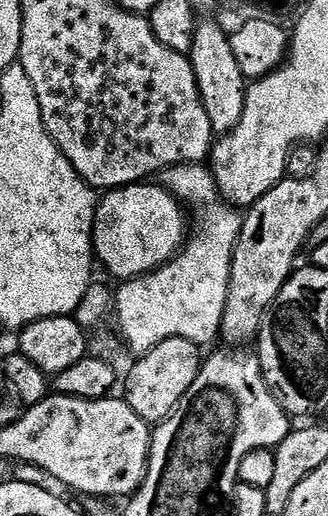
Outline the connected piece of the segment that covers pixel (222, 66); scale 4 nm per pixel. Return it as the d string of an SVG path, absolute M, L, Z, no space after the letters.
M201 19L196 26L190 53L202 106L206 106L206 118L210 118L210 126L217 137L235 130L238 122L242 122L242 110L246 110L246 79L234 58L229 37L218 21Z

